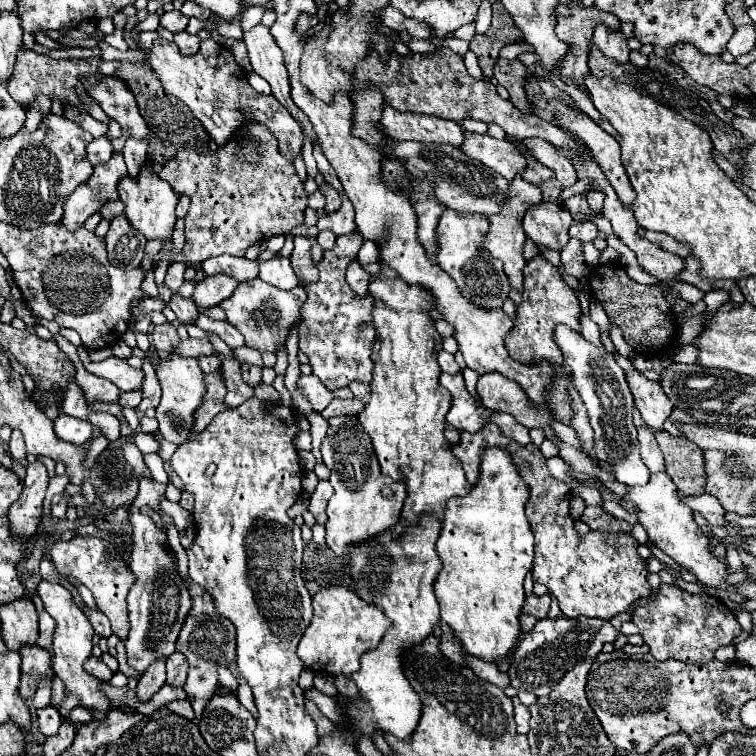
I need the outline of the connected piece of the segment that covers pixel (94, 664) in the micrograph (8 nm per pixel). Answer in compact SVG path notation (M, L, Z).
M90 656L90 658L84 662L84 670L86 670L88 674L96 676L96 678L102 680L102 682L108 682L108 680L114 676L114 672L112 672L100 658L96 658L96 656Z

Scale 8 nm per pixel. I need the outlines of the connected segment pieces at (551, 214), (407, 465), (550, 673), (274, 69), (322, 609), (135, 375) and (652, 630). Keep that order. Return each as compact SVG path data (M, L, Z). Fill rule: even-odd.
M542 202L540 206L532 206L526 212L524 230L534 244L560 252L570 240L568 228L572 226L572 222L574 220L566 208L562 208L560 204Z
M378 258L382 270L374 278L370 276L368 284L368 294L374 300L374 328L376 328L376 342L372 348L372 396L370 402L364 406L364 410L358 414L358 422L364 426L364 430L370 434L374 452L378 456L378 462L382 466L382 472L390 476L392 480L402 480L406 482L408 496L404 500L404 508L400 514L400 524L394 526L396 536L398 532L404 532L408 526L414 526L418 522L420 512L434 512L442 518L444 506L448 498L452 496L466 496L470 492L470 484L464 476L460 460L452 454L452 448L448 440L444 438L444 428L446 428L446 414L452 404L452 396L446 388L440 386L438 378L442 374L438 366L438 352L442 350L442 336L434 328L434 320L430 318L430 310L434 308L434 298L426 294L422 286L412 286L406 284L396 270L390 270L382 260Z
M546 618L546 620L538 620L534 630L530 634L526 634L526 638L518 644L518 648L514 650L514 662L508 670L512 686L516 690L528 690L534 692L536 696L546 696L548 692L552 692L552 688L556 686L556 682L564 676L570 666L574 666L578 662L588 658L594 658L602 652L602 646L606 642L614 642L622 632L618 628L614 628L608 620L600 620L600 618Z
M258 24L250 32L244 32L242 40L248 46L248 58L250 58L254 72L270 84L272 96L302 126L302 130L310 138L310 142L316 144L318 138L316 138L316 132L312 128L312 122L308 120L308 116L300 108L296 108L296 104L290 98L290 82L288 82L288 72L284 68L284 60L282 60L282 50L272 40L270 30L266 26Z
M332 586L316 592L312 598L312 608L314 616L298 644L298 658L314 672L342 672L344 676L354 674L356 668L360 668L360 656L374 648L390 626L380 608L366 604L344 586Z
M83 345L78 346L76 349L83 366L90 374L110 380L120 390L140 390L142 378L144 378L142 370L136 370L136 368L128 366L126 360L116 358L116 356L110 356L106 360L102 360L102 362L90 362L88 351Z
M662 584L656 596L634 610L632 622L640 628L640 634L656 660L676 658L704 664L714 658L714 652L720 646L732 644L732 640L742 634L742 626L738 624L736 614L730 612L720 600L710 596L696 596L668 584Z

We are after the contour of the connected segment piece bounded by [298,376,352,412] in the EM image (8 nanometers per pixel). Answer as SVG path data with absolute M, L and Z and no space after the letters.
M300 376L298 380L298 390L308 398L312 408L316 412L322 412L334 398L350 398L352 390L342 388L342 390L328 390L316 376Z

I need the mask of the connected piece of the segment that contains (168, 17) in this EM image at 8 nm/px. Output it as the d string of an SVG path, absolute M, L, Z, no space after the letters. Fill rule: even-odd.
M179 10L164 12L160 17L160 26L166 28L173 34L182 32L186 29L189 18Z

